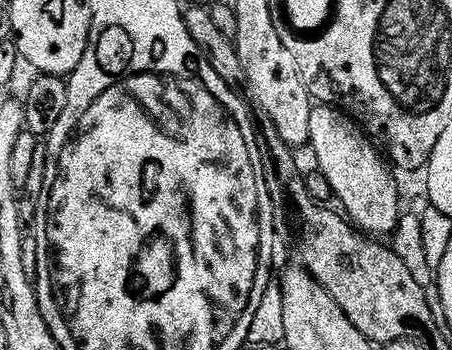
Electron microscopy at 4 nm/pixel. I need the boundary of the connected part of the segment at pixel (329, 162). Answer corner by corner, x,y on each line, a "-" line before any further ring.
333,106
315,107
310,113
310,121
312,122
312,130
310,131
309,147
314,148
315,154
318,155
318,168
322,171
327,186
338,195
338,200
342,203
341,211
363,233
393,233
400,217
398,184
394,181
393,174
390,173
390,170
392,171
391,165
384,159
383,153
376,147
374,140
347,113

